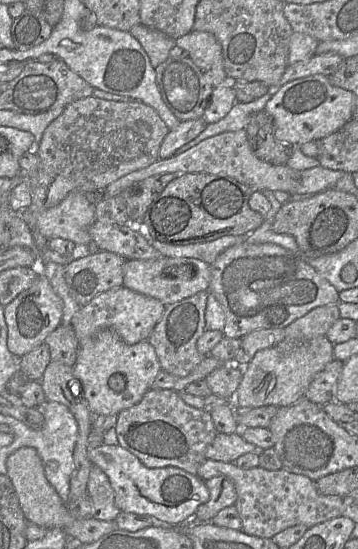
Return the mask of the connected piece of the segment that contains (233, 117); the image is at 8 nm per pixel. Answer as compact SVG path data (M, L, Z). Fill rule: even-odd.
M279 86L269 87L262 97L248 103L236 102L228 114L216 123L207 124L205 130L194 140L179 148L175 155L181 154L199 144L203 140L227 131L245 129L252 114L262 111L269 99L277 92Z

